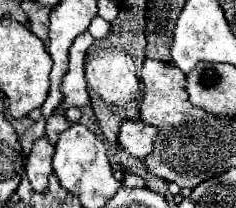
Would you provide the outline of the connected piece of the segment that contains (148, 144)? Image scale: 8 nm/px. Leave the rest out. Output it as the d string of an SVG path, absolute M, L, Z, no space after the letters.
M126 120L120 128L118 144L122 150L130 152L132 156L144 158L148 156L148 152L152 152L154 138L156 138L156 128L152 128L150 124Z

